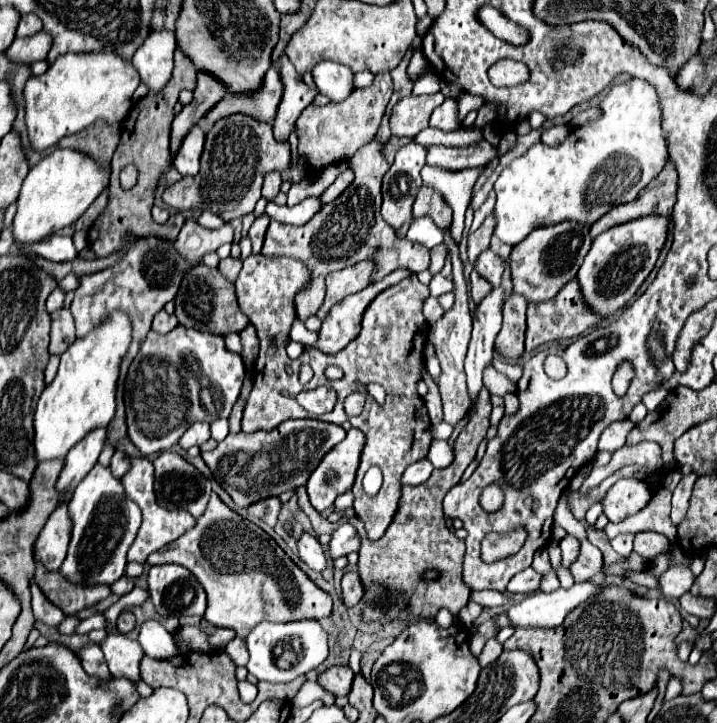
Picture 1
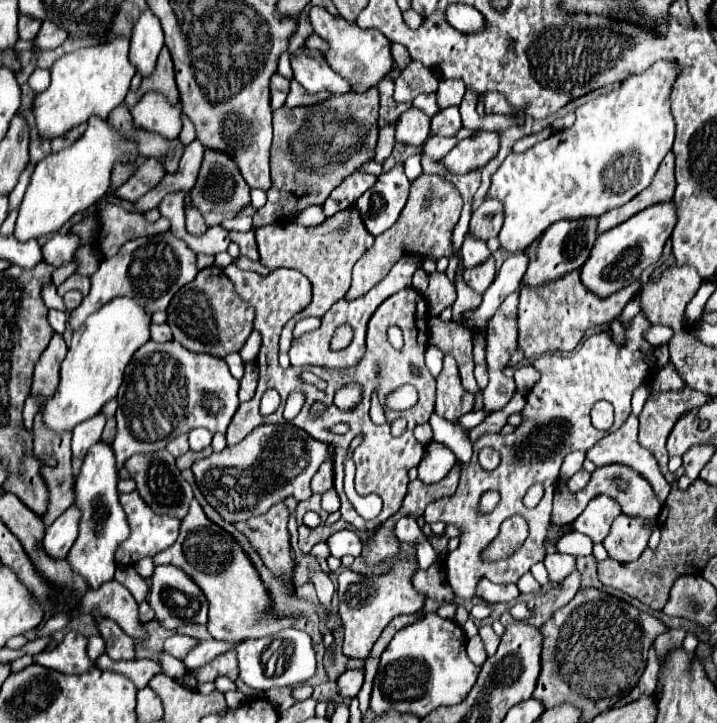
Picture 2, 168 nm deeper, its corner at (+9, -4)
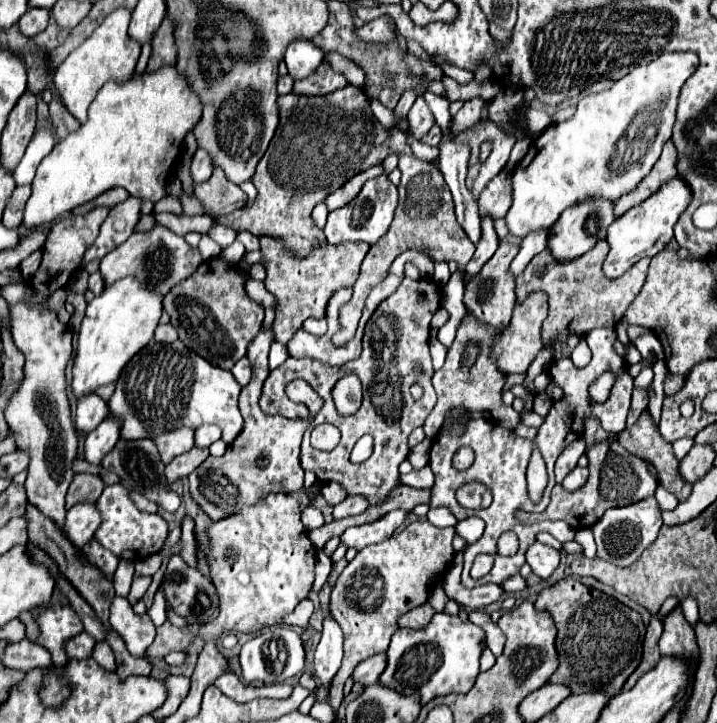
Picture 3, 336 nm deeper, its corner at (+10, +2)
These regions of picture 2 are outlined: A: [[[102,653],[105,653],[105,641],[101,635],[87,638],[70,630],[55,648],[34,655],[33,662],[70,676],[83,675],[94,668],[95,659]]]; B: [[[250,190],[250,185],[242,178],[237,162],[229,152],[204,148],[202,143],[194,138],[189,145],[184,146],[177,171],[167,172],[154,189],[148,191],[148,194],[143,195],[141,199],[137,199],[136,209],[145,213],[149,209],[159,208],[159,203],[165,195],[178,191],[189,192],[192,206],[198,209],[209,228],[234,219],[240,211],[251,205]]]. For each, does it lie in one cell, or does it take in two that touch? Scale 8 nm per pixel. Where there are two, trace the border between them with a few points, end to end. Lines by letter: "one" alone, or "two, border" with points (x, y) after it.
A: two, border (87, 638), (86, 652), (94, 662)
B: two, border (205, 148), (197, 177), (189, 191)

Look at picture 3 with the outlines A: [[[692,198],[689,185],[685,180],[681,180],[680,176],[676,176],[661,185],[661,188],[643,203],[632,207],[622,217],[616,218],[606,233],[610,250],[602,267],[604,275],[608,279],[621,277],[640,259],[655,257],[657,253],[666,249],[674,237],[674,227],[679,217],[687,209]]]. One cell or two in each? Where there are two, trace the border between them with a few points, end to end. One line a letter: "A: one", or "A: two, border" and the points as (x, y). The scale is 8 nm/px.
A: one

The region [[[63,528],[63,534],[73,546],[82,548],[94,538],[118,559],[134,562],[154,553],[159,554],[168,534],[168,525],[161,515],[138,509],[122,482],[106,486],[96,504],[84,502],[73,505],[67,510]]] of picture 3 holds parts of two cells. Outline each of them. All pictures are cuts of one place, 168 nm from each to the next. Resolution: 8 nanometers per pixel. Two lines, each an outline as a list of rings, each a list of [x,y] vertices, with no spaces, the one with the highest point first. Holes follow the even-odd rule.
[[[122,482],[106,486],[101,498],[96,501],[96,506],[102,518],[102,525],[94,533],[94,539],[118,559],[137,562],[148,555],[159,554],[163,549],[168,534],[166,521],[159,514],[138,509]]]
[[[93,502],[77,503],[67,510],[66,521],[63,523],[63,534],[73,546],[82,548],[100,529],[102,518]]]

